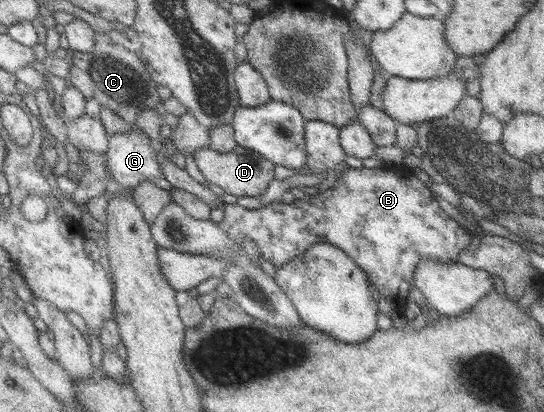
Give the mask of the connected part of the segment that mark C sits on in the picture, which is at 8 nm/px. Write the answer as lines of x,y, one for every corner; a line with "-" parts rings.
97,33
95,46
91,52
72,51
69,84
83,93
86,100
95,98
101,107
109,107
133,125
139,112
153,109
161,101
157,93
157,84
148,72
143,75
133,70
133,54
124,46
114,43
109,33

